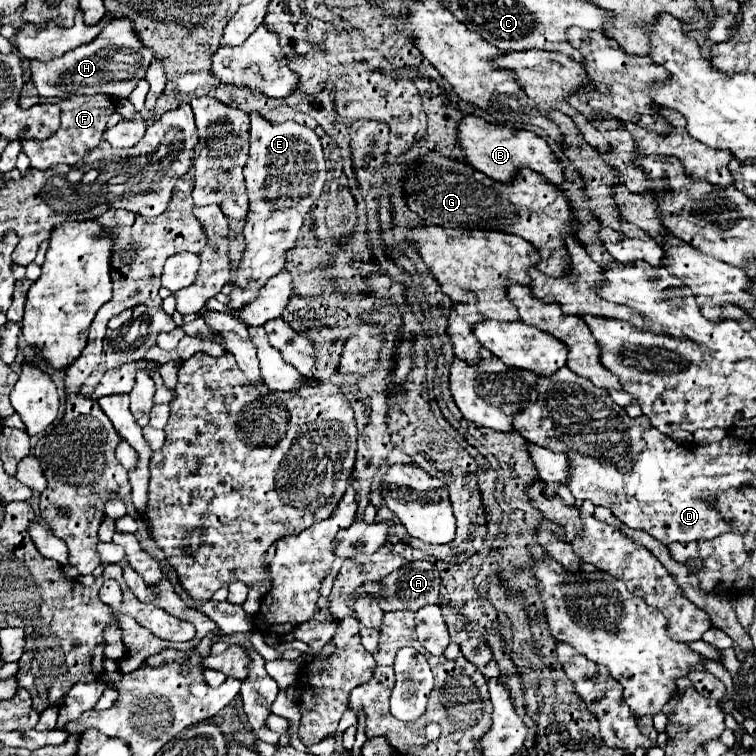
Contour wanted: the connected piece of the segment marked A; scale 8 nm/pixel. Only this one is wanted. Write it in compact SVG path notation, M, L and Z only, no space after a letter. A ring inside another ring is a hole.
M427 560L407 562L393 574L389 574L381 582L367 582L367 588L363 588L367 594L379 594L381 596L381 608L385 612L389 610L413 610L417 612L425 604L439 604L439 590L441 590L441 578L435 564Z

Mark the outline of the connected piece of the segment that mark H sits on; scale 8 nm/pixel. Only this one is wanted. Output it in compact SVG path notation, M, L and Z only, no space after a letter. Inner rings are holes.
M117 18L105 26L105 30L89 44L83 44L49 62L31 60L31 80L37 86L39 96L69 98L73 94L109 94L113 98L127 98L137 82L145 76L153 60L153 50L141 44L137 30L129 18Z

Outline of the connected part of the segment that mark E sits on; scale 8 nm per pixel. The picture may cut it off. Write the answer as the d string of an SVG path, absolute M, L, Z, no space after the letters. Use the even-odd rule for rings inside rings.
M251 114L249 160L245 164L249 214L243 230L247 248L233 278L235 284L229 296L231 308L243 308L249 304L269 278L283 270L285 256L295 246L305 216L323 192L325 172L323 148L311 128L297 124L295 120L273 124L263 116Z

